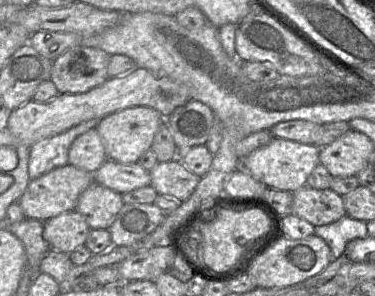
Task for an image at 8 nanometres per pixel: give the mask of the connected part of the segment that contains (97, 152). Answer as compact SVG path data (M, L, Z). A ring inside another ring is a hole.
M96 128L78 136L70 146L69 165L94 173L107 160L104 145Z

